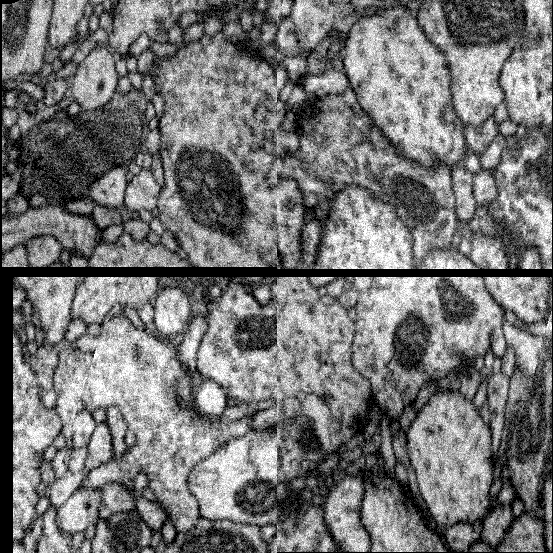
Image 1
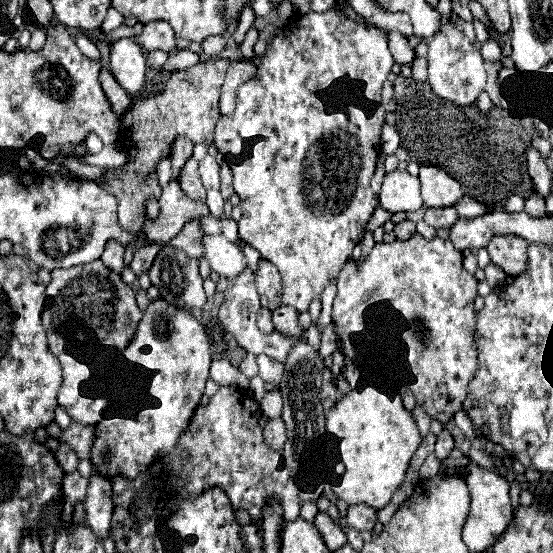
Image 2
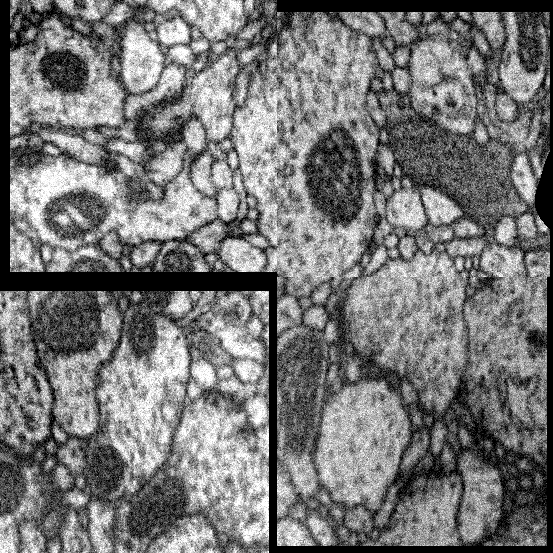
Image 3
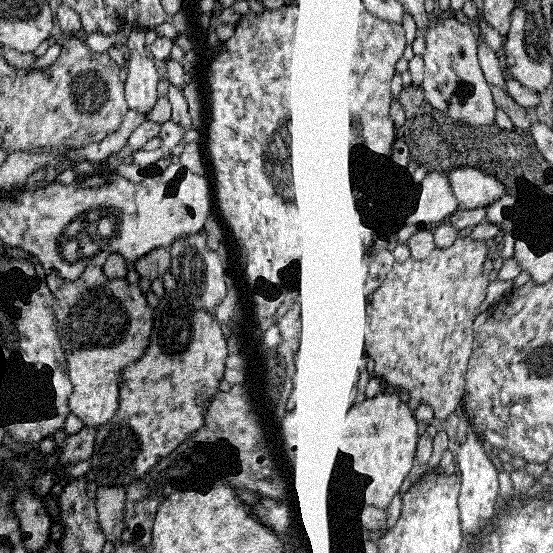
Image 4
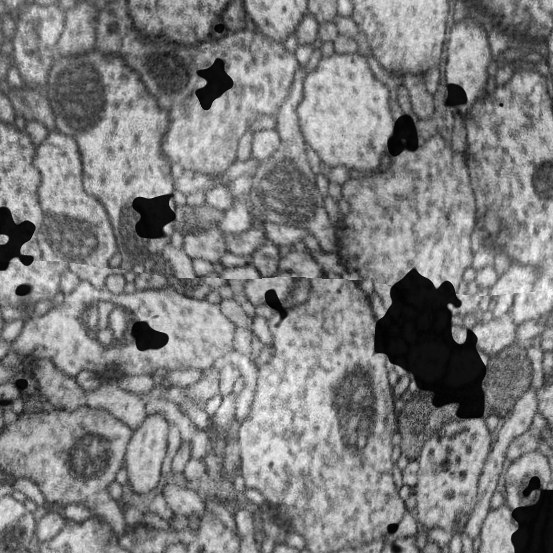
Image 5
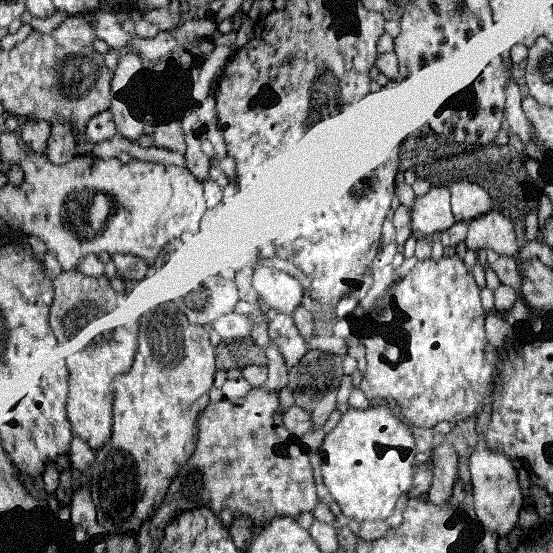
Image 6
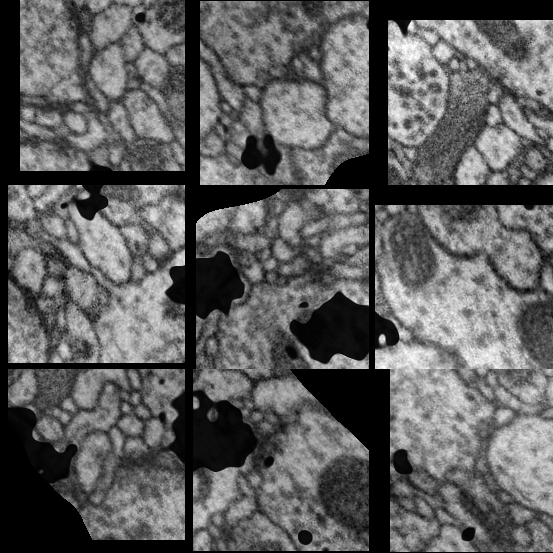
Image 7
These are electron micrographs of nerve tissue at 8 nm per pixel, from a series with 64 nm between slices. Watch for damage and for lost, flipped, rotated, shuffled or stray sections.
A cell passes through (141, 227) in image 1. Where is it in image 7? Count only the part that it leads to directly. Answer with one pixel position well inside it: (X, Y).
(535, 160)

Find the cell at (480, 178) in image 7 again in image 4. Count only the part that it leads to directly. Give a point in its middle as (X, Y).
(477, 189)

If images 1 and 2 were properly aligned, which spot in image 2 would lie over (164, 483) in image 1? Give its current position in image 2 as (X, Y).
(133, 222)

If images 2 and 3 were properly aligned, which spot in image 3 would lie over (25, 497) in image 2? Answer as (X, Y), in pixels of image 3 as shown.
(33, 509)

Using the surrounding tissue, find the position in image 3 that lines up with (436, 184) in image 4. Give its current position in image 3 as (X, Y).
(416, 196)

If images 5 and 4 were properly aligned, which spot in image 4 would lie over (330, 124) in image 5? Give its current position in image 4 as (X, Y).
(359, 440)

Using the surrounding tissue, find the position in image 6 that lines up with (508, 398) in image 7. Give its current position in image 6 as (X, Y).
(344, 389)

